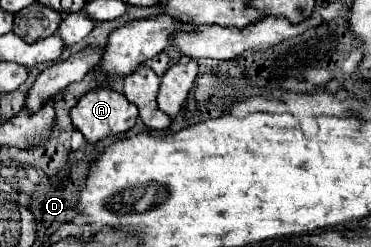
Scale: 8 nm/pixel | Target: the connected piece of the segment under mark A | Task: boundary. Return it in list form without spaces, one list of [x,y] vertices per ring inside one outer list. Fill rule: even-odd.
[[[108,87],[90,89],[80,97],[78,105],[72,107],[72,123],[90,143],[132,129],[136,119],[136,105]]]

